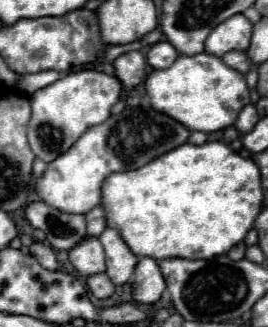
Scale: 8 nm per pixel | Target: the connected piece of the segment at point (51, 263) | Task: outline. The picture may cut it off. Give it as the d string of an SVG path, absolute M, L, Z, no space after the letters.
M34 241L34 243L30 245L30 253L38 259L38 263L40 263L42 267L46 267L46 269L58 269L56 255L54 255L54 251L52 251L48 245L44 245L44 243L40 243L40 241Z

